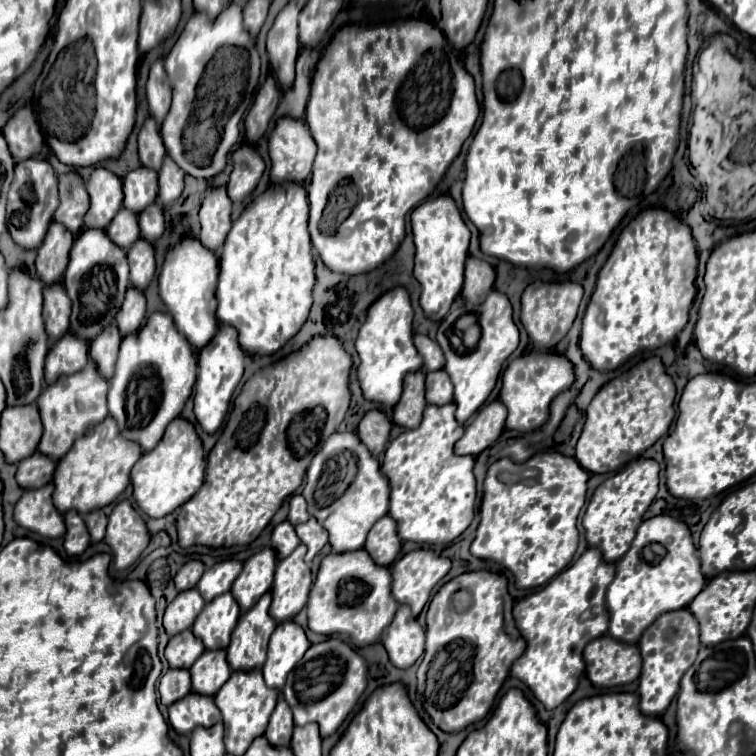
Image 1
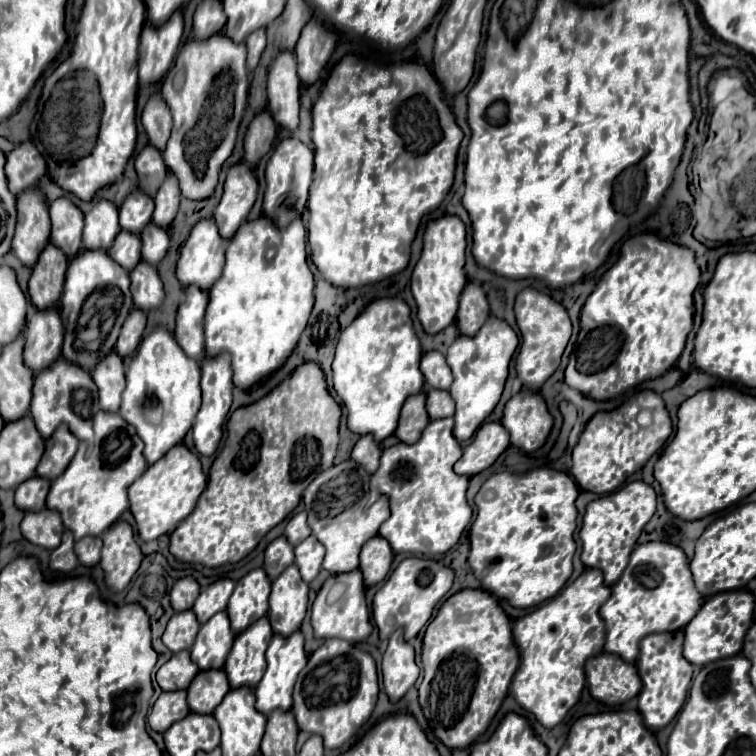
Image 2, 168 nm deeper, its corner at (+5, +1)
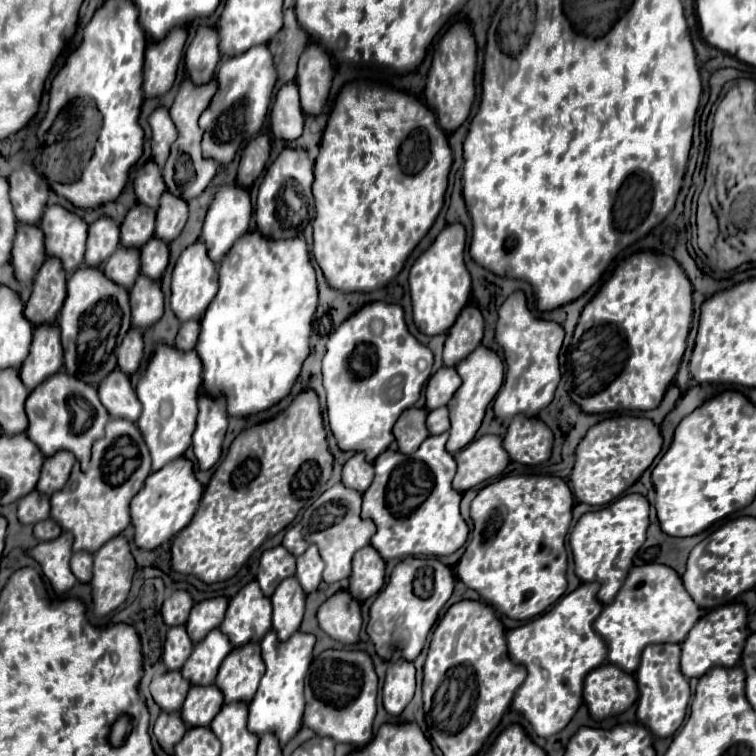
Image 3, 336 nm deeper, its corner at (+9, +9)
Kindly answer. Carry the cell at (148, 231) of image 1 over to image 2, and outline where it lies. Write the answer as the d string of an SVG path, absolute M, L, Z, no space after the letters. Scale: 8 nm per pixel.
M149 222L149 228L145 228L145 232L141 232L141 242L143 242L143 246L141 246L143 260L157 266L157 262L165 256L167 248L169 248L169 234L165 228Z

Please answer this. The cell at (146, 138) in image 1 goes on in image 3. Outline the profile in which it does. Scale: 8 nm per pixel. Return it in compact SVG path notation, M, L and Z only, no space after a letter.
M149 160L143 168L137 170L135 174L135 194L137 200L153 210L159 208L159 198L165 192L165 182L163 176L153 160Z

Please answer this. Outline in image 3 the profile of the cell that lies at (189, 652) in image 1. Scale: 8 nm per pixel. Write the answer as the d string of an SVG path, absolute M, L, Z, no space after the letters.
M179 670L165 672L151 682L151 694L161 712L179 712L189 692L189 686L191 684L181 676Z

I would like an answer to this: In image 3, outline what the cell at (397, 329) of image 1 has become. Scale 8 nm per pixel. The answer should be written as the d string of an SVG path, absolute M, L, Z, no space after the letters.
M371 302L335 328L323 358L323 386L327 392L327 418L337 448L363 452L373 464L391 446L391 430L399 416L419 400L433 374L433 362L433 352L409 334L403 308L397 304Z

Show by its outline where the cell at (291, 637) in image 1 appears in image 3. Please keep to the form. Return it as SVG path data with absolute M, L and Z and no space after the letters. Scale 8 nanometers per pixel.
M271 630L261 640L261 658L267 666L267 672L261 678L255 698L249 702L249 732L257 736L271 732L279 738L281 748L299 732L299 728L303 726L303 712L305 712L303 684L309 664L313 660L313 644L315 636L303 632L297 632L289 640L281 642L277 634Z

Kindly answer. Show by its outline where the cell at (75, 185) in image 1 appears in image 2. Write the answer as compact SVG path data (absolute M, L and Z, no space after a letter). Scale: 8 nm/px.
M65 196L49 204L51 216L51 240L59 246L67 258L75 258L81 252L81 232L83 232L83 212Z

